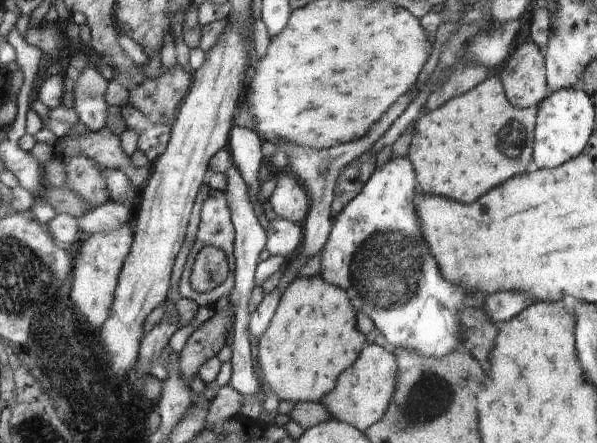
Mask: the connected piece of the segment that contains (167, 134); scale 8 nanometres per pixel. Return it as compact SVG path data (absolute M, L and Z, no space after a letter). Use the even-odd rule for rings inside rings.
M135 105L123 107L123 116L127 128L134 129L139 134L139 149L151 162L156 163L169 148L173 126L154 123Z

